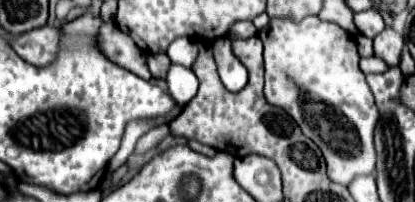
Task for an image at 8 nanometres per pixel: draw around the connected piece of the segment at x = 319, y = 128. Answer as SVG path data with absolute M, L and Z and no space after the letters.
M305 16L301 22L295 22L293 18L271 18L271 22L263 30L259 30L259 38L265 46L265 98L273 106L287 110L287 114L293 116L303 134L321 148L329 178L333 182L349 186L351 178L359 174L371 174L375 170L373 130L379 112L365 82L365 74L359 68L355 38L341 26L320 20L317 16Z

